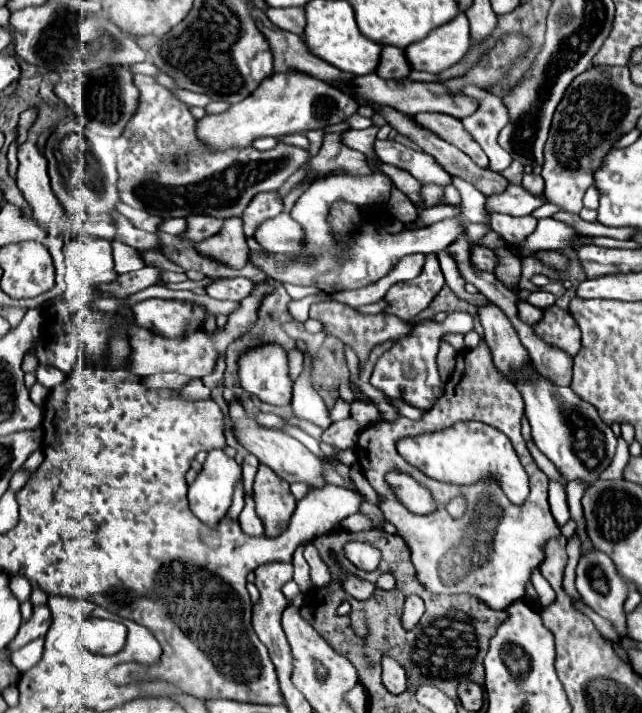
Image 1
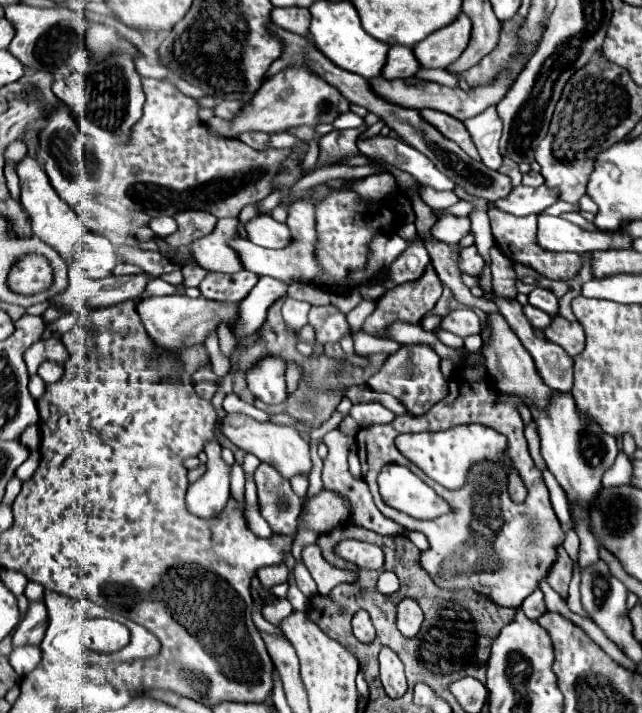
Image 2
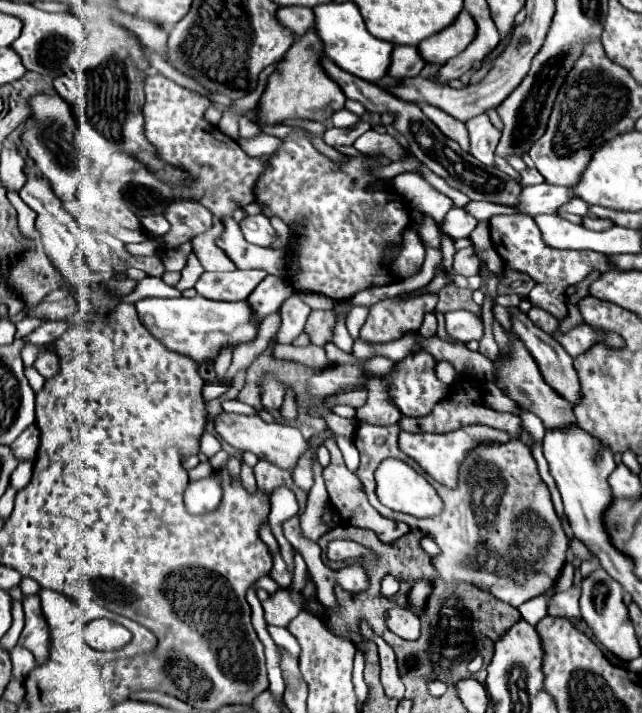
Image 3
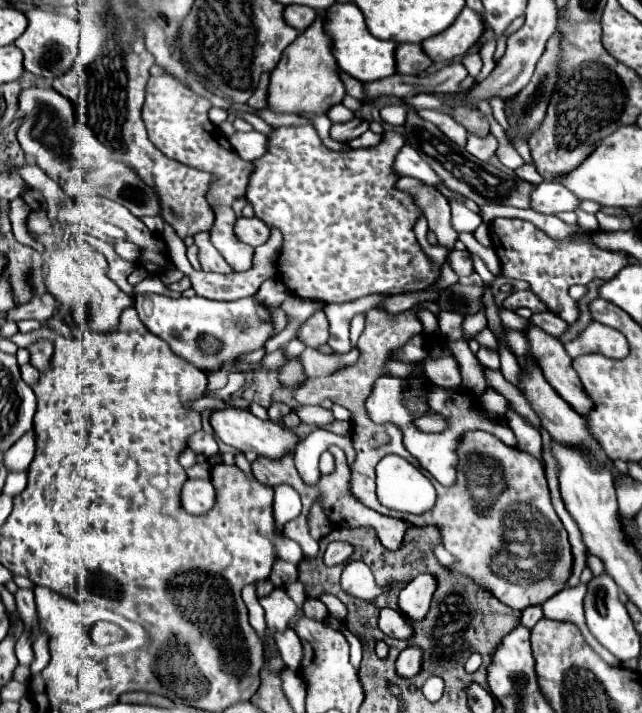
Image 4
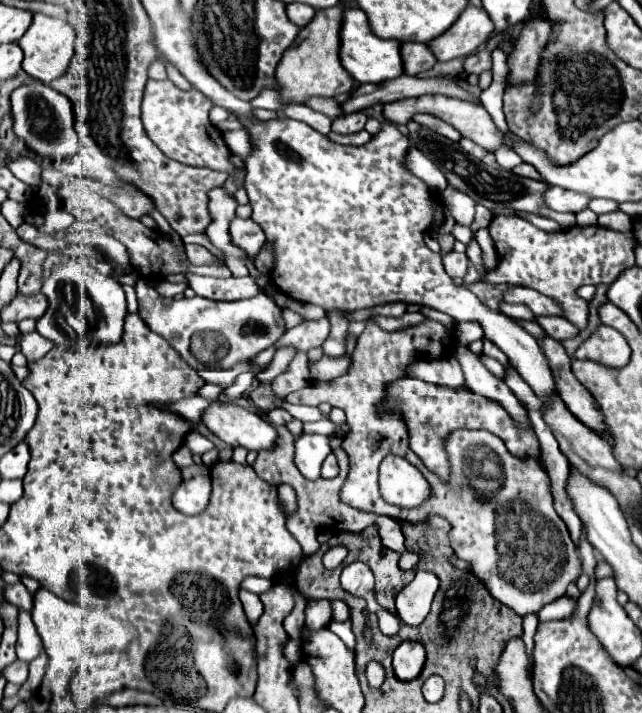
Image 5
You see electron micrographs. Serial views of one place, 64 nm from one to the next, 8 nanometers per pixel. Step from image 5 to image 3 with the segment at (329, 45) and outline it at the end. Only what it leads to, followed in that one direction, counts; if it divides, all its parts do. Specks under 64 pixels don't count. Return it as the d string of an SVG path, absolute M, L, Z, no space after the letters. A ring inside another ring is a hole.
M310 28L304 36L300 36L290 46L282 62L276 66L276 72L270 74L268 86L258 104L260 124L280 124L282 120L288 120L288 118L308 118L308 120L318 120L328 124L330 116L336 110L344 108L346 96L342 88L328 74L324 74L322 56L326 56L324 44L316 28Z

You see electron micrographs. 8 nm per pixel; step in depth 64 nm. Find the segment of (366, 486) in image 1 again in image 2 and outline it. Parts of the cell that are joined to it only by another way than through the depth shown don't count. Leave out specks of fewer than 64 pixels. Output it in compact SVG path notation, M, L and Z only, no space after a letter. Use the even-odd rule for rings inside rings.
M352 444L352 446L349 447L348 465L349 465L350 472L354 477L362 478L361 464L358 458L357 448L355 444Z

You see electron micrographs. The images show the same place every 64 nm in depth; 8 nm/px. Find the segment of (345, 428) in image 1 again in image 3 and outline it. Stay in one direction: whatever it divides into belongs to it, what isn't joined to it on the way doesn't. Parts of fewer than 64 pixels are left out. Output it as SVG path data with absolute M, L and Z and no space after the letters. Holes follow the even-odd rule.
M326 440L324 444L332 456L332 462L330 466L324 470L324 482L326 482L326 490L328 490L328 502L330 506L334 508L334 512L340 517L342 524L346 522L348 526L355 526L364 529L371 529L374 531L379 539L386 543L392 544L400 537L404 536L410 528L404 524L404 522L396 522L396 520L390 520L390 518L384 518L382 514L378 514L366 500L364 492L360 490L360 480L356 480L356 474L350 472L344 464L344 458L342 458L342 452L340 448L336 446L334 440Z

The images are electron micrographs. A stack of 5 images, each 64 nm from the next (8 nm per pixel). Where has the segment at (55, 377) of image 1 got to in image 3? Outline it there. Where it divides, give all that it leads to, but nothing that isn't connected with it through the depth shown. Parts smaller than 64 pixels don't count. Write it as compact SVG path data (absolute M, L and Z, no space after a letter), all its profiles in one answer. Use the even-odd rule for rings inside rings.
M44 348L44 350L38 354L38 358L36 358L36 362L34 362L34 368L36 368L44 378L56 376L56 372L60 370L60 366L58 366L58 356L56 356L52 350Z

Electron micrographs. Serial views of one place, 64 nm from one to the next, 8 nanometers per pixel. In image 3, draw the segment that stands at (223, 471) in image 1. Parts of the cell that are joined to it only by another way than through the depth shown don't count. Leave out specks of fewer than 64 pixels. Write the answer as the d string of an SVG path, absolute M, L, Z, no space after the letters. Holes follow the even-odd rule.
M205 432L200 438L200 451L208 458L222 449L219 440L211 433ZM214 472L210 478L190 482L184 492L184 504L190 514L206 514L212 512L222 500L220 478Z

